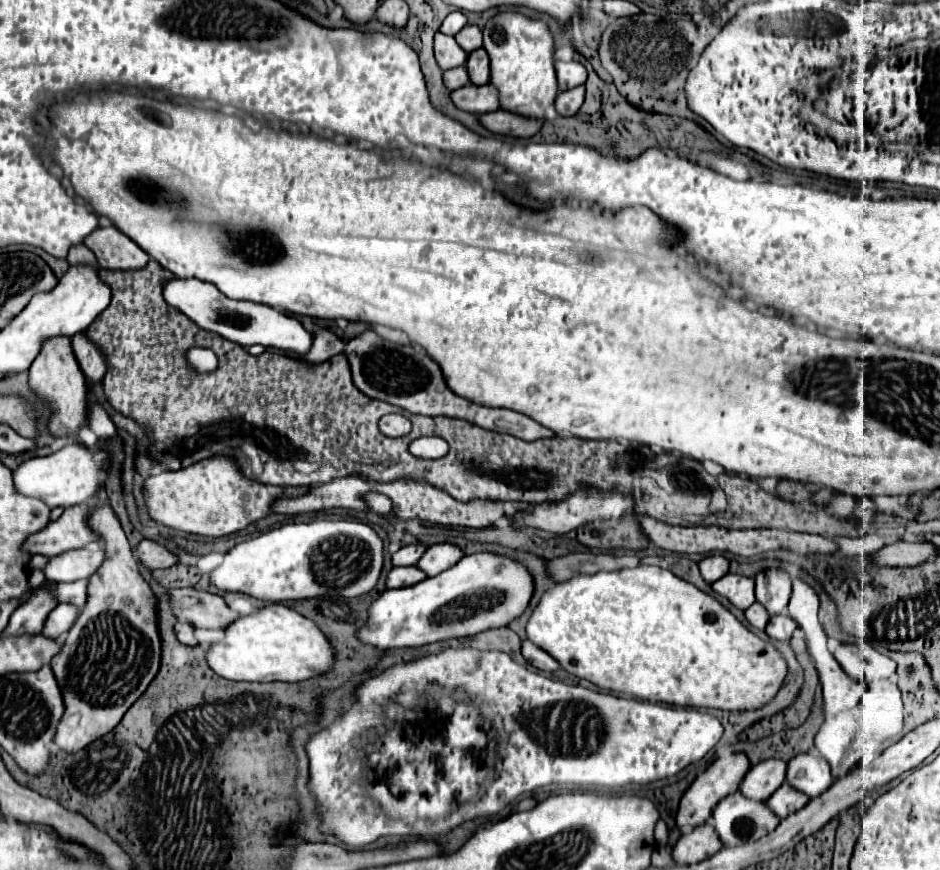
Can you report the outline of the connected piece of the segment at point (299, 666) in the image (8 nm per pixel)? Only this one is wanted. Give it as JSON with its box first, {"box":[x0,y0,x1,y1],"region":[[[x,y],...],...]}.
{"box":[207,603,335,683],"region":[[[271,603],[259,613],[231,623],[225,629],[225,639],[213,643],[207,651],[207,661],[217,675],[231,681],[297,683],[331,671],[335,665],[335,647],[317,623],[281,603]]]}

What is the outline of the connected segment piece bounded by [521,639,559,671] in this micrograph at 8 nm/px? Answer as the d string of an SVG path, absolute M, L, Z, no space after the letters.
M525 639L521 643L521 653L527 659L527 663L531 663L533 667L537 667L541 671L557 671L559 669L559 663L547 651L543 651L541 647L537 647L529 639Z

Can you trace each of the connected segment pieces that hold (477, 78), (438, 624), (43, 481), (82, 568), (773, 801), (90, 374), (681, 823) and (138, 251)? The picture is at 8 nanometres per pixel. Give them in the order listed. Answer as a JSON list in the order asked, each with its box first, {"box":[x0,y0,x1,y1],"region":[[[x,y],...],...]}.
[{"box":[467,49,489,85],"region":[[[483,49],[469,53],[467,73],[469,73],[469,81],[473,85],[487,85],[489,83],[489,57]]]},{"box":[357,553,533,649],"region":[[[497,553],[465,555],[455,567],[417,585],[387,589],[371,603],[369,619],[357,637],[379,649],[423,647],[445,639],[471,637],[487,629],[507,627],[513,619],[521,617],[533,591],[533,575],[523,563]]]},{"box":[13,443,111,507],"region":[[[69,443],[53,455],[35,457],[21,463],[13,471],[13,481],[17,491],[23,495],[41,499],[49,503],[49,507],[73,507],[81,503],[89,503],[101,487],[105,487],[107,471],[109,471],[111,453],[101,447],[87,447],[83,443]]]},{"box":[43,542,105,583],"region":[[[93,542],[87,544],[85,549],[67,551],[57,557],[51,557],[43,573],[47,579],[57,583],[89,579],[103,565],[103,559],[105,559],[103,545]]]},{"box":[769,783,809,819],"region":[[[783,783],[771,797],[769,797],[769,807],[773,809],[773,813],[783,819],[785,815],[791,815],[793,811],[799,811],[801,807],[805,807],[805,803],[809,801],[809,797],[797,789],[793,789],[789,783]]]},{"box":[73,333,105,383],"region":[[[77,333],[73,335],[73,353],[77,357],[77,363],[87,379],[87,383],[99,383],[105,377],[105,355],[101,353],[101,349],[97,345],[93,345],[91,339],[87,339],[85,333]]]},{"box":[677,753,751,827],"region":[[[733,753],[729,757],[719,757],[717,761],[713,761],[703,773],[697,775],[697,779],[691,783],[691,787],[681,797],[679,811],[677,811],[677,827],[697,827],[697,825],[703,825],[711,817],[715,805],[723,797],[727,797],[727,795],[731,795],[731,793],[735,793],[739,789],[739,783],[743,781],[743,777],[749,771],[749,767],[751,767],[749,759],[743,753]]]},{"box":[83,217,149,269],"region":[[[105,217],[99,219],[99,227],[83,243],[95,253],[101,269],[141,269],[149,261],[149,255]]]}]

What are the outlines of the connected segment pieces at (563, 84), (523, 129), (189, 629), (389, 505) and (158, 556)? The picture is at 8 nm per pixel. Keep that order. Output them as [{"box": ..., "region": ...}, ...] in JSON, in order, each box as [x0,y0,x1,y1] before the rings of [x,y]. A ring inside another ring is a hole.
[{"box":[555,61,587,91],"region":[[[555,61],[555,73],[557,73],[557,83],[559,83],[559,91],[567,91],[573,89],[577,85],[583,85],[587,79],[587,71],[581,63],[569,61]]]},{"box":[477,109,541,139],"region":[[[503,109],[479,115],[477,119],[487,131],[491,131],[495,135],[511,135],[511,137],[519,137],[519,139],[529,139],[541,129],[541,121],[519,117],[509,111],[503,111]]]},{"box":[175,621,199,647],"region":[[[177,621],[175,625],[175,633],[177,633],[177,639],[183,643],[183,645],[189,645],[189,647],[195,647],[199,641],[195,639],[193,635],[193,625],[187,623],[187,621]]]},{"box":[361,491,393,515],"region":[[[375,491],[363,493],[361,499],[365,499],[365,505],[369,507],[369,511],[377,515],[389,515],[389,511],[393,509],[393,501],[383,493],[375,493]]]},{"box":[135,539,177,569],"region":[[[143,539],[137,545],[135,555],[137,555],[139,563],[145,565],[147,569],[165,569],[165,567],[173,567],[177,563],[175,553],[171,553],[167,547],[159,545],[157,541],[151,541],[151,539]]]}]

